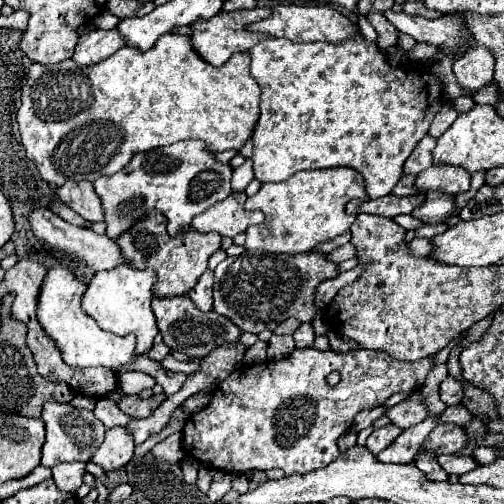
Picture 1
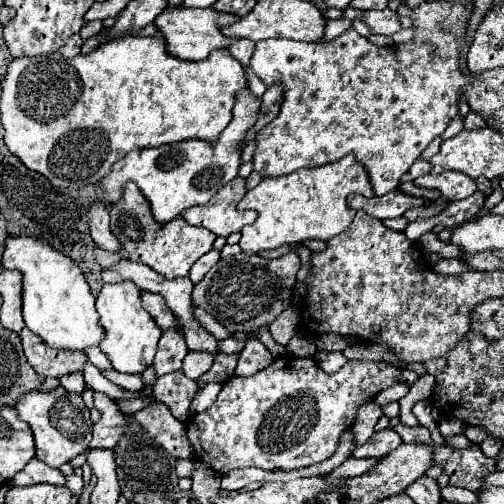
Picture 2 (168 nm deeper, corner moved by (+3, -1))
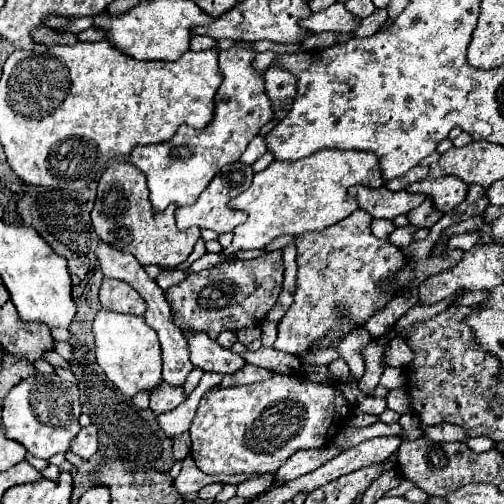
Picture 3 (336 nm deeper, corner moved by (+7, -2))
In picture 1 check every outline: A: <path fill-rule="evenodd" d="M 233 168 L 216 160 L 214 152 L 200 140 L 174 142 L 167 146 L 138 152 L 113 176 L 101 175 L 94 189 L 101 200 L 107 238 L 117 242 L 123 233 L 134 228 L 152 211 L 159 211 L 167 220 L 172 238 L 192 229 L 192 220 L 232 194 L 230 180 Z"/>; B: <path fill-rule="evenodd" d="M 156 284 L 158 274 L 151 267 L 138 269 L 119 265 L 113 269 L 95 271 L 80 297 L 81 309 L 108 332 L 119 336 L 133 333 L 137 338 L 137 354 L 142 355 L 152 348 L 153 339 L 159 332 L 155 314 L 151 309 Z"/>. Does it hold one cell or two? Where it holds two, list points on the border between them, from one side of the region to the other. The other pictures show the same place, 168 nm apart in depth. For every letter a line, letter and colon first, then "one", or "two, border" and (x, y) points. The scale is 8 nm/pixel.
A: one
B: one

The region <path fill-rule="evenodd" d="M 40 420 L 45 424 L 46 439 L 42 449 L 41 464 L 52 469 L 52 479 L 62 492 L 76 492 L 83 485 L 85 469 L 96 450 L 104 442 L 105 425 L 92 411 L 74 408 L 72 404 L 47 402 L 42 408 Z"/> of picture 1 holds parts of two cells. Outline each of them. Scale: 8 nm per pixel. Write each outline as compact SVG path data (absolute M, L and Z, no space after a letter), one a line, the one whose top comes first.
M51 401L45 403L40 420L43 420L46 431L41 460L41 464L45 467L52 469L61 463L89 462L104 442L105 425L94 416L92 411L74 408L70 403L56 404Z
M70 462L57 464L52 468L52 479L62 492L76 492L83 485L83 475L87 473L86 462Z

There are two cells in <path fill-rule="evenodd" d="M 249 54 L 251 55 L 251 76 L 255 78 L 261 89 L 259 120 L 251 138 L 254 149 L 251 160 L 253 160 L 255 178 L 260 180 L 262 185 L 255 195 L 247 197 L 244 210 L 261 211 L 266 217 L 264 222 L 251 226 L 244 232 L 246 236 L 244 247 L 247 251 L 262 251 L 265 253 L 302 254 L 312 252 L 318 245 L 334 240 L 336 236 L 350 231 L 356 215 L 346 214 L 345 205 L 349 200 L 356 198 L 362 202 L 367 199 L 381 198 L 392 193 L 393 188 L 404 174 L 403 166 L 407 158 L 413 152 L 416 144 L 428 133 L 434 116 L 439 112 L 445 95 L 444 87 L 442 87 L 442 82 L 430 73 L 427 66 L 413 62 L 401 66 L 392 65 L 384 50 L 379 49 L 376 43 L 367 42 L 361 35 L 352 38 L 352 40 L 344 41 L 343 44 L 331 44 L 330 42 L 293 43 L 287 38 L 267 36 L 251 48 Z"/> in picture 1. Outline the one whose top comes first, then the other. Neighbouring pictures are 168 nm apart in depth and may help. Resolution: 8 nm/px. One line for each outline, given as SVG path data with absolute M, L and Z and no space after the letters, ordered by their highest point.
M357 36L352 40L344 41L343 44L331 44L330 42L300 42L293 43L287 38L265 37L256 44L251 51L251 76L257 81L261 89L260 115L253 131L253 168L254 175L261 183L282 182L293 174L304 170L324 170L326 168L346 167L357 171L364 178L364 188L368 199L381 198L392 193L393 188L401 179L403 166L413 152L416 144L428 133L434 116L439 112L444 99L444 87L436 76L430 73L427 66L416 63L405 63L395 66L390 63L389 56L384 50L379 49L376 43L367 42L363 36Z
M336 167L324 170L304 170L282 182L262 183L260 190L247 197L245 211L261 211L265 221L247 228L244 247L247 251L302 254L312 252L318 245L334 240L347 231L356 215L348 215L345 205L354 198L368 199L364 178L352 168Z

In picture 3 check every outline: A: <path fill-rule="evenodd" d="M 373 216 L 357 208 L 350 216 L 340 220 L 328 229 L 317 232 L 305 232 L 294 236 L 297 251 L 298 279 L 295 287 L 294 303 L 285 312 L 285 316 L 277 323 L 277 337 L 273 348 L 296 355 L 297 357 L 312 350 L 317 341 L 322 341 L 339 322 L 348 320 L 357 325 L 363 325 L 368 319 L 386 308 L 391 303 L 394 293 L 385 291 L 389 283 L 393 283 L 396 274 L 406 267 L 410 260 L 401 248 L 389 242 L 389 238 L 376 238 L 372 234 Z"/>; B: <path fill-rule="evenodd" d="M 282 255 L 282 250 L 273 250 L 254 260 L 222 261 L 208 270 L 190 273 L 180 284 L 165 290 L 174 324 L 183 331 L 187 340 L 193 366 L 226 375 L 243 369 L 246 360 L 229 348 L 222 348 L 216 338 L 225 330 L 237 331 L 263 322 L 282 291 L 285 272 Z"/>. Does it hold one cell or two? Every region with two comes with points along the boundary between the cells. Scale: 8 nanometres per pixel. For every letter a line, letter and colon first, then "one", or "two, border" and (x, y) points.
A: one
B: two, border (183, 331), (187, 327), (193, 328), (204, 332), (215, 340)

